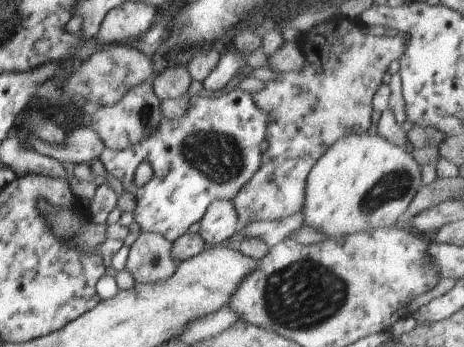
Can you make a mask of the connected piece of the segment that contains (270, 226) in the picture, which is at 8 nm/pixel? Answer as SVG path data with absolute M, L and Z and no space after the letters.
M302 212L294 214L286 219L262 222L254 221L246 227L240 228L237 233L226 243L231 247L237 247L246 237L261 238L268 247L272 248L276 243L290 239L292 231L304 226Z

